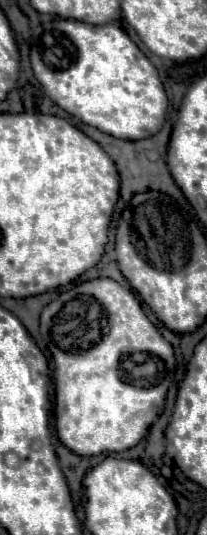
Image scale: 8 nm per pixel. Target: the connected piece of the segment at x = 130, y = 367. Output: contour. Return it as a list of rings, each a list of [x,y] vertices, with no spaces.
[[[114,279],[84,281],[50,301],[40,315],[40,329],[50,329],[48,349],[54,359],[56,431],[60,441],[78,455],[126,451],[140,443],[160,415],[168,391],[166,369],[174,367],[174,349],[146,317],[134,293]]]

